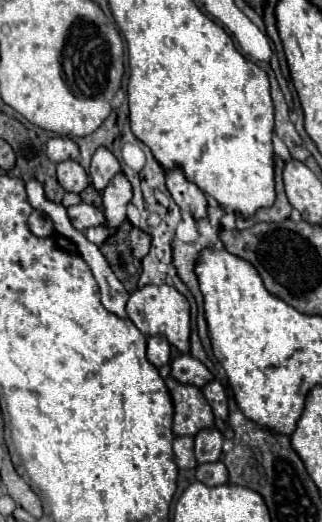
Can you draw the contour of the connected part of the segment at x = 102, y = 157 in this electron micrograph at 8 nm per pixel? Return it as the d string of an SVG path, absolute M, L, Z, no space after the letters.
M99 148L91 160L91 168L89 168L89 176L93 186L103 192L107 188L107 184L111 182L111 178L115 174L121 172L121 166L117 162L117 158L107 150L107 148Z

